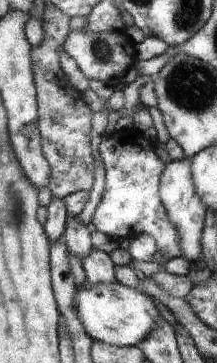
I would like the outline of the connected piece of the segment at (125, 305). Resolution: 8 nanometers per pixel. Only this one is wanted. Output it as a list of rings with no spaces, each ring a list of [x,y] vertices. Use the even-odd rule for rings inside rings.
[[[87,280],[83,287],[78,287],[75,303],[80,322],[89,337],[117,347],[140,344],[160,322],[159,310],[152,297],[118,281],[94,284]]]

